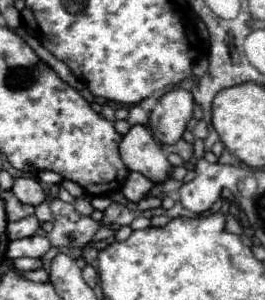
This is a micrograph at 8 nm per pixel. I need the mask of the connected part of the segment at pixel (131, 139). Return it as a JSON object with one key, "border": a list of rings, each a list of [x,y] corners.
{"border":[[[134,125],[122,137],[120,155],[130,171],[138,171],[152,183],[164,183],[170,177],[172,165],[168,163],[160,143],[150,135],[148,127]]]}

